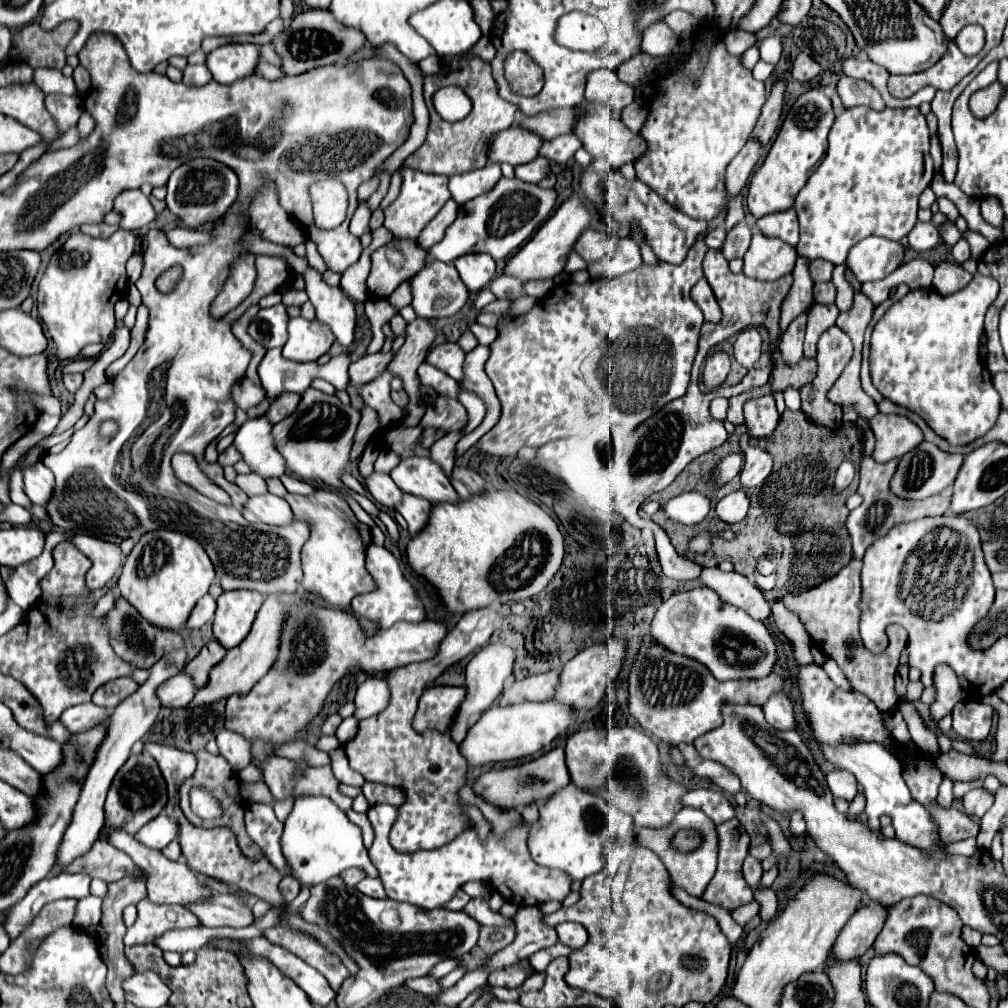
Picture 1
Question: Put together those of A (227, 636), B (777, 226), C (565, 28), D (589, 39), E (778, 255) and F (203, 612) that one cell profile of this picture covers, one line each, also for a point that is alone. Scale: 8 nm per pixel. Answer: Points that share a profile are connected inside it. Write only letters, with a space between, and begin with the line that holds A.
A
B
C D
E
F

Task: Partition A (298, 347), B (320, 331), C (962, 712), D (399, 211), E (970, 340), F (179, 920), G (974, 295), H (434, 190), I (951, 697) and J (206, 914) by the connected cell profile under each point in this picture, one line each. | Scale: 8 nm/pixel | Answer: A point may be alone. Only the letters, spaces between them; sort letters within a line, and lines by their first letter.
A B
C
D H
E G
F
I
J

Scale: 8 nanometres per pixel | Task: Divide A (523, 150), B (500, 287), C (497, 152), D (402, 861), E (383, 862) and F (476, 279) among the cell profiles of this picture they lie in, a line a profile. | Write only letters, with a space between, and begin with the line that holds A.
A C
B
D E
F

